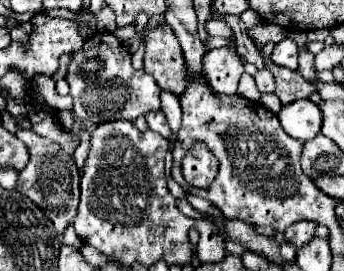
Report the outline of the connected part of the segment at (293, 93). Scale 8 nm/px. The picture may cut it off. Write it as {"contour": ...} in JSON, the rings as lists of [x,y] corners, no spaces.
{"contour":[[[266,58],[266,68],[274,74],[276,78],[276,96],[280,98],[282,106],[288,104],[290,100],[298,98],[308,98],[312,92],[318,92],[314,84],[306,82],[298,70],[288,70],[282,66],[272,64],[272,60]]]}

